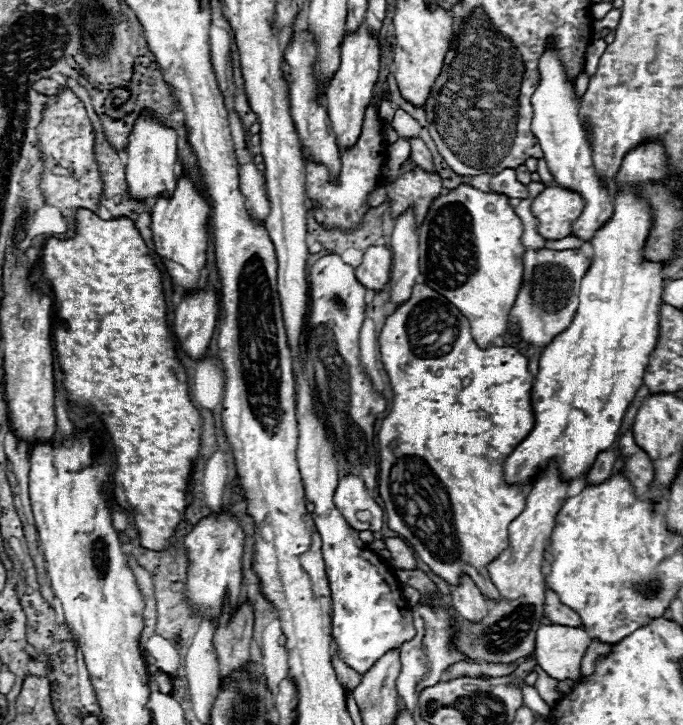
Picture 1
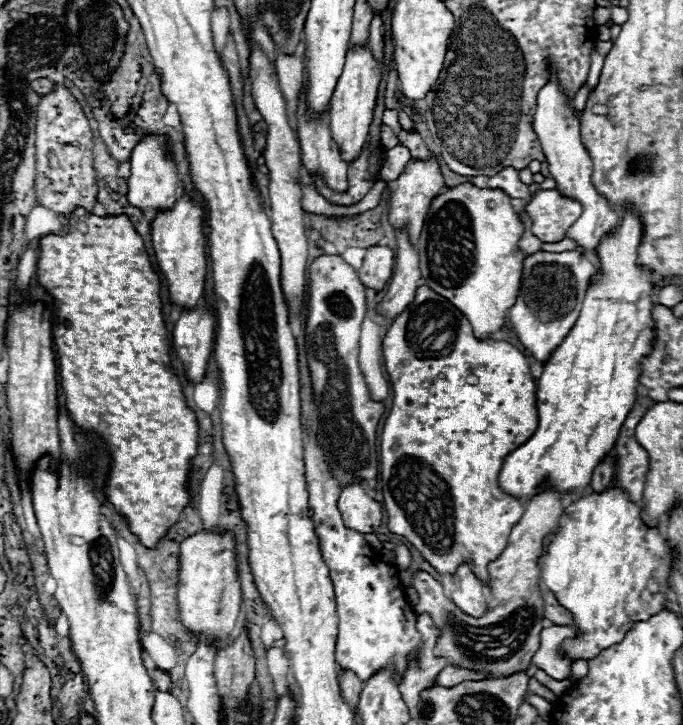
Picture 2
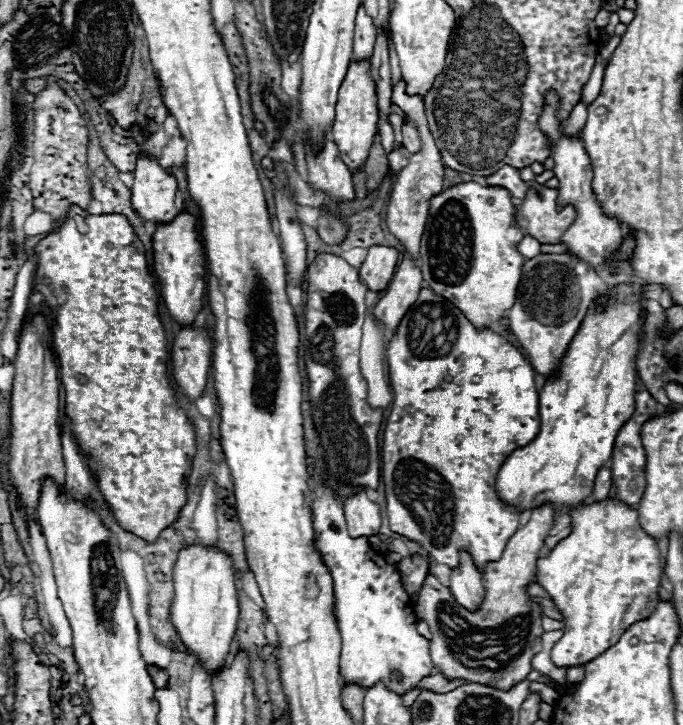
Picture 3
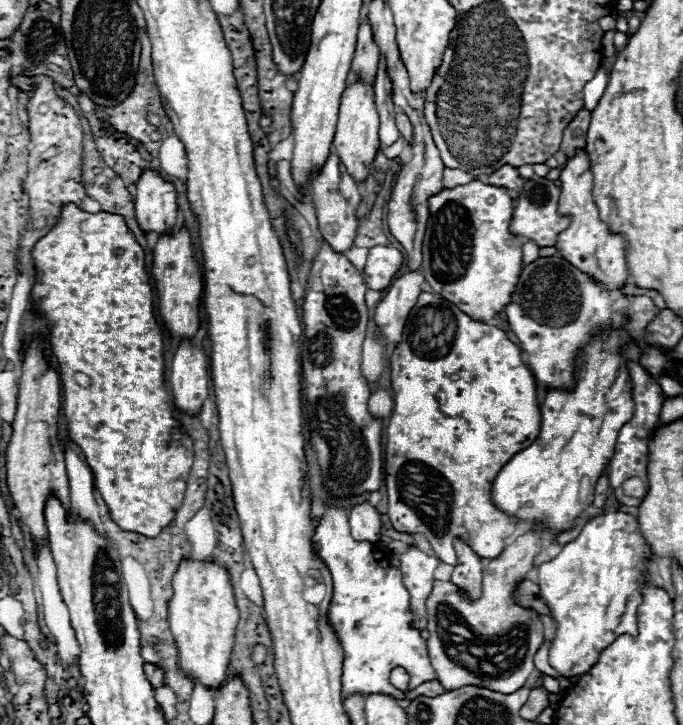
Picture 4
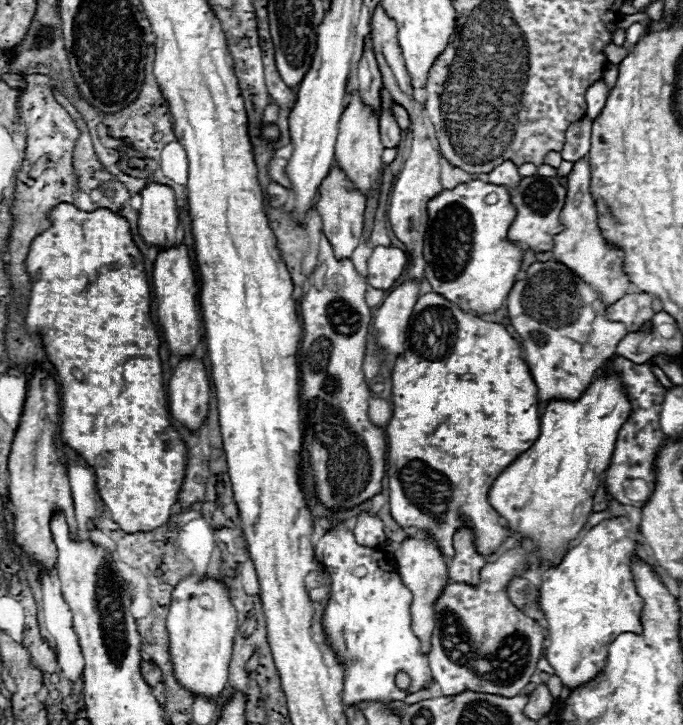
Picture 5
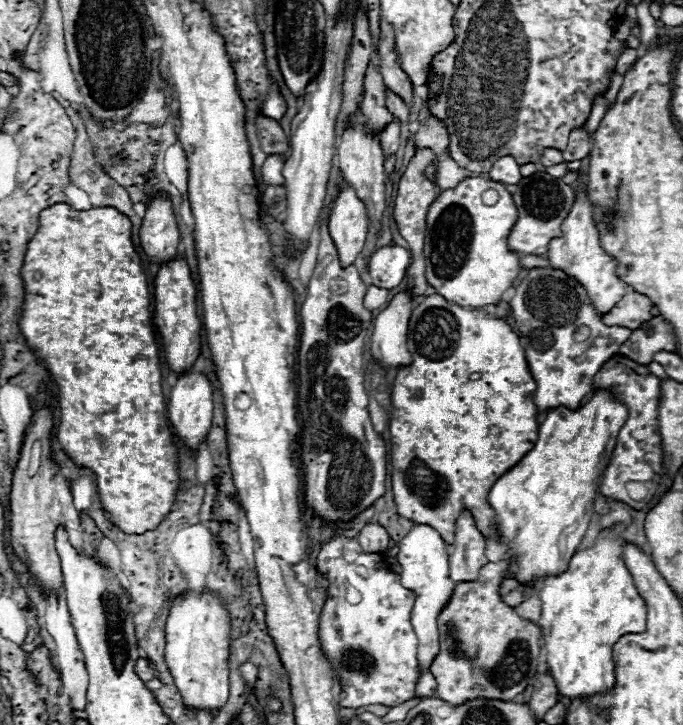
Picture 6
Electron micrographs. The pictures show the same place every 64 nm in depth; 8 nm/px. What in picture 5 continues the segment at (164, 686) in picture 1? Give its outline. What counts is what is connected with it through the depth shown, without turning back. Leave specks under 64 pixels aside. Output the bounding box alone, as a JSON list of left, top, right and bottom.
[140,662,162,684]

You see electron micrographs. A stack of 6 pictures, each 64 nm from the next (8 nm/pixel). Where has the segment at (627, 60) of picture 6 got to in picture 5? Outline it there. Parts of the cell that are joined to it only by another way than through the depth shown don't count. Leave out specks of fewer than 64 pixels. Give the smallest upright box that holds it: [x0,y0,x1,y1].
[606,44,630,66]

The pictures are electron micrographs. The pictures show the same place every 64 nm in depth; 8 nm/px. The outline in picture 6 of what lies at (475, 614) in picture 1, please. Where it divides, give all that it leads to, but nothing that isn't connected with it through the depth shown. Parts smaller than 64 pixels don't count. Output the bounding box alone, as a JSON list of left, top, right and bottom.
[448,510,488,582]

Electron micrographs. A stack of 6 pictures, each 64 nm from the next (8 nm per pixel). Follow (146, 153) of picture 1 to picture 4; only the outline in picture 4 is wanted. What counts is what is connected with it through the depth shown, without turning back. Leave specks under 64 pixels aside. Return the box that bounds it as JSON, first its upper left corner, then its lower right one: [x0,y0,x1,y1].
[134,170,178,234]

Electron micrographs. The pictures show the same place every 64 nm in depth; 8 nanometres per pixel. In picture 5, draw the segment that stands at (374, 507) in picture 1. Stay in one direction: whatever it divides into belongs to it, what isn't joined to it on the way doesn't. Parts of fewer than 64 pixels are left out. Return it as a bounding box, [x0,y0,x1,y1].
[354,514,386,548]

